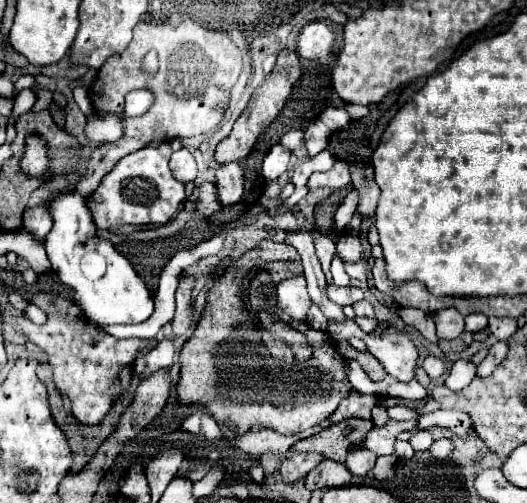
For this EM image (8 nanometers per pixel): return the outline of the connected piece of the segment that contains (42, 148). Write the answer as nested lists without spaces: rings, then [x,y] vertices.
[[[29,134],[25,138],[23,158],[19,166],[21,166],[21,172],[29,178],[43,178],[51,170],[49,144],[41,134]]]

